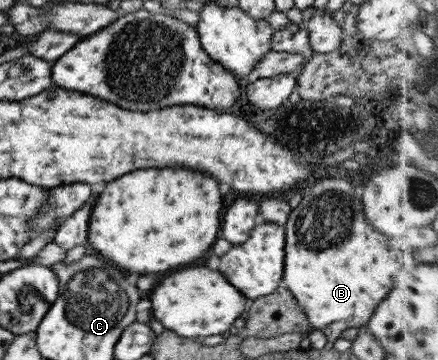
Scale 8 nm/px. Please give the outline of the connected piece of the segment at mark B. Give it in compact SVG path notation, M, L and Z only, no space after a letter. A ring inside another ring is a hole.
M337 178L316 179L307 186L305 194L307 194L307 196L304 196L301 200L301 204L291 212L291 216L288 216L288 221L285 224L286 237L284 249L286 253L283 280L297 304L304 310L304 315L308 318L312 329L323 331L329 340L335 342L343 330L366 325L371 316L373 316L377 305L391 292L391 289L395 287L398 280L391 280L391 276L389 276L389 268L387 268L387 258L389 258L387 240L385 240L383 234L379 234L379 232L365 220L365 216L363 216L363 206L361 206L362 200L360 197L355 196L355 188L353 188L351 182L347 182L347 180L343 179L337 180Z

